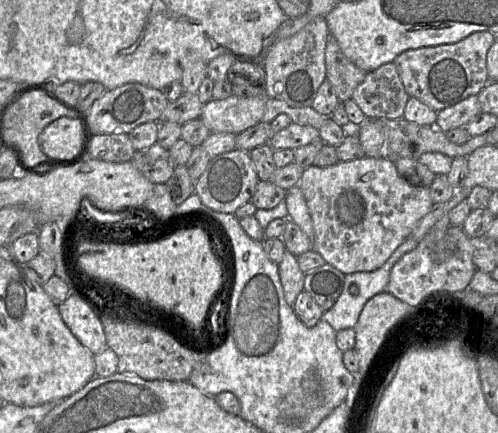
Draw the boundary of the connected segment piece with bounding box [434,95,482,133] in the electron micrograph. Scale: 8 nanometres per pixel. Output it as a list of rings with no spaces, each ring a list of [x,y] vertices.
[[[473,95],[450,108],[439,111],[434,127],[446,133],[455,128],[465,127],[481,113],[478,95]]]

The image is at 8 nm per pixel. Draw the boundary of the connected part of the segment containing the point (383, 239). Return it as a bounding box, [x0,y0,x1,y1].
[297,156,433,275]

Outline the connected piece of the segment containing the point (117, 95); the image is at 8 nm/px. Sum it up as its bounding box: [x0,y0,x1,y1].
[82,83,168,134]

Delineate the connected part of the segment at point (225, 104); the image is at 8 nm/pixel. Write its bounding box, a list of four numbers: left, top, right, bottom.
[197,95,267,134]

